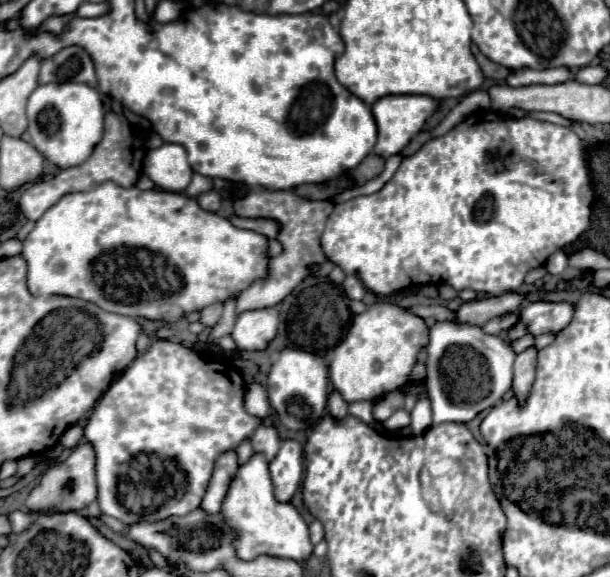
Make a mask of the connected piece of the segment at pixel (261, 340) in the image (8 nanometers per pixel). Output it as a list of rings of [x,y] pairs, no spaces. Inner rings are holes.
[[[256,309],[240,313],[232,331],[232,339],[242,351],[264,351],[268,343],[276,337],[278,311],[276,309]]]

